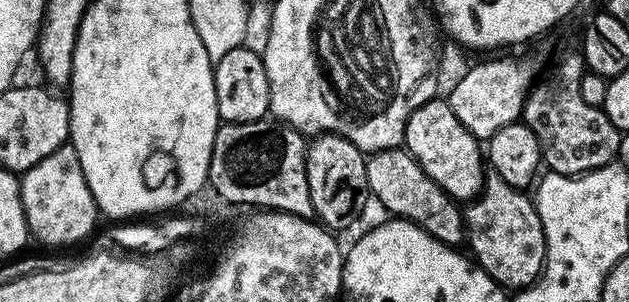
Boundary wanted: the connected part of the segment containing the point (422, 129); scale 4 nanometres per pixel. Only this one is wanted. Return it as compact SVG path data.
M444 97L432 98L411 112L403 146L420 164L423 172L427 172L427 176L431 176L431 180L435 180L435 184L439 184L439 188L443 188L443 192L447 192L458 203L468 203L485 187L487 162L483 157L482 143L471 132L467 132L463 124L459 124L459 116L451 112Z

